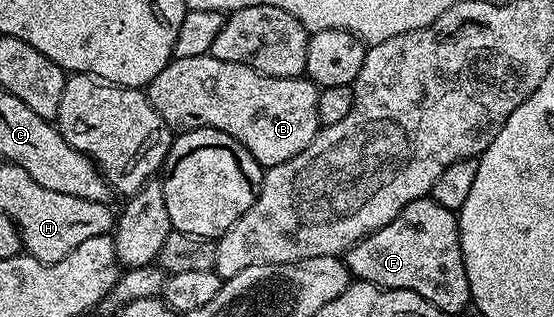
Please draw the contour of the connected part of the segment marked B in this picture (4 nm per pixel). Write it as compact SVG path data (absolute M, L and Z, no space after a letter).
M197 55L193 59L175 57L145 87L149 103L165 119L165 123L175 131L189 129L216 129L225 131L225 135L233 135L237 143L241 143L264 167L280 165L293 155L301 155L309 143L318 135L321 128L317 115L317 99L320 88L306 76L302 77L266 77L256 69L241 63L229 63L225 59L217 59L210 55Z

